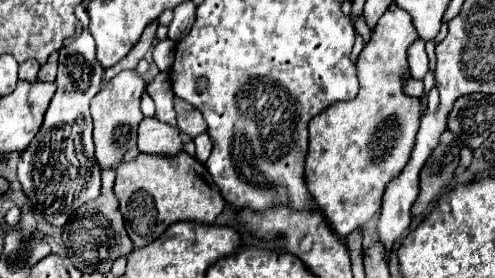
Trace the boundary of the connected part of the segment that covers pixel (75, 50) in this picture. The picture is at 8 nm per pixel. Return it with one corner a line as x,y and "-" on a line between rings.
87,29
59,51
59,73
55,79
57,91
45,113
45,121
37,137
19,157
19,181
37,215
49,225
63,227
75,209
85,201
97,199
101,193
101,169
93,155
93,123
89,115
89,101
101,89
101,65
95,59
95,41

